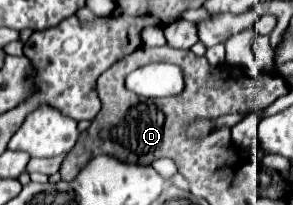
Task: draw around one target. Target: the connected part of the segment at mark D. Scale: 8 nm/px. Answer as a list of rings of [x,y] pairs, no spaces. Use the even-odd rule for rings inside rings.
[[[168,45],[154,49],[140,47],[98,77],[98,97],[102,101],[102,109],[92,119],[90,127],[80,133],[74,149],[70,149],[70,153],[64,157],[60,165],[62,181],[72,181],[78,171],[96,155],[112,155],[124,163],[138,165],[150,165],[158,157],[170,157],[190,183],[208,177],[222,177],[240,165],[240,159],[232,157],[238,153],[230,139],[230,129],[226,127],[198,141],[182,137],[182,125],[186,125],[188,119],[220,117],[226,113],[246,115],[250,111],[242,91],[238,67],[226,63],[212,67],[206,57],[196,57],[190,49],[174,49]],[[150,61],[172,61],[182,65],[182,73],[186,73],[184,91],[172,99],[144,99],[136,93],[130,93],[124,85],[124,71],[134,71]]]

